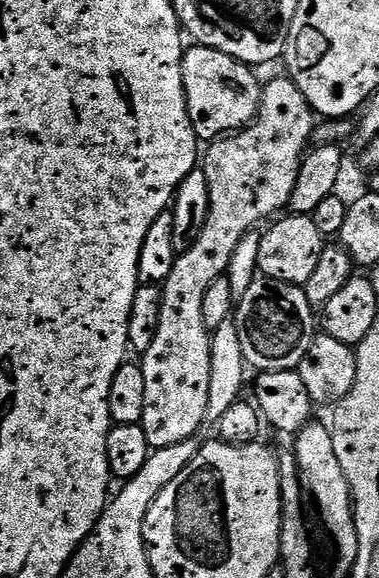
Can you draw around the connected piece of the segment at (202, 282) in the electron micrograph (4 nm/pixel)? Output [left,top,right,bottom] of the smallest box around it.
[140,76,316,450]

